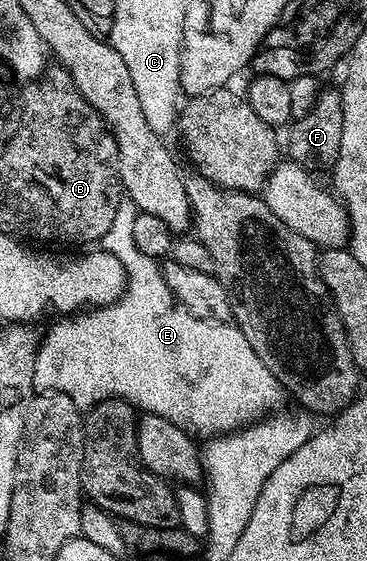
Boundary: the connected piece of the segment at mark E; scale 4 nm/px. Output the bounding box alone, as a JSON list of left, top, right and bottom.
[33,196,285,436]

